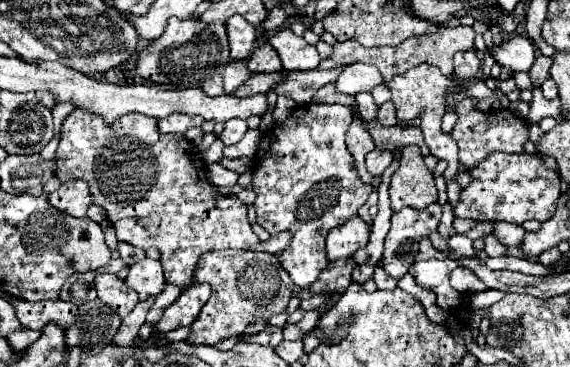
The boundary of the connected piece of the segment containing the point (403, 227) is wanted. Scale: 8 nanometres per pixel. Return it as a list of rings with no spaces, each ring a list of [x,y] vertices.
[[[432,203],[424,211],[404,207],[392,215],[392,227],[384,245],[384,271],[392,277],[408,273],[412,259],[416,257],[416,243],[436,231],[442,215],[442,205]]]

